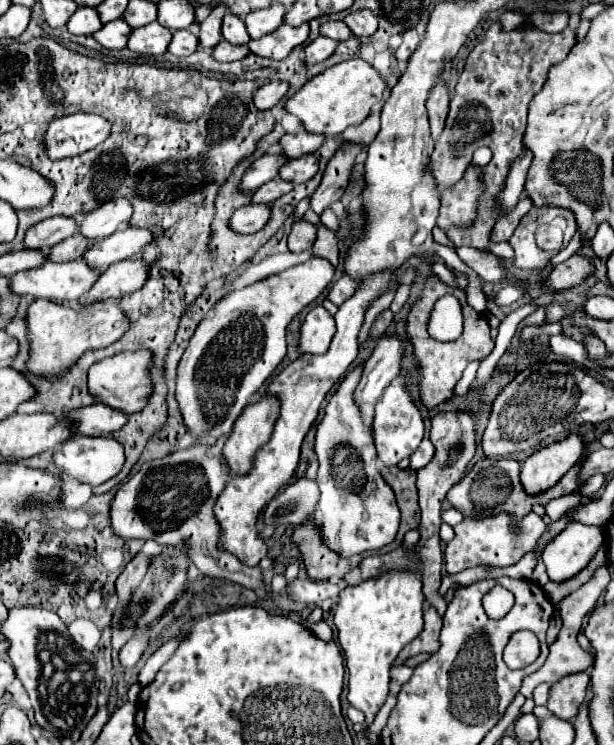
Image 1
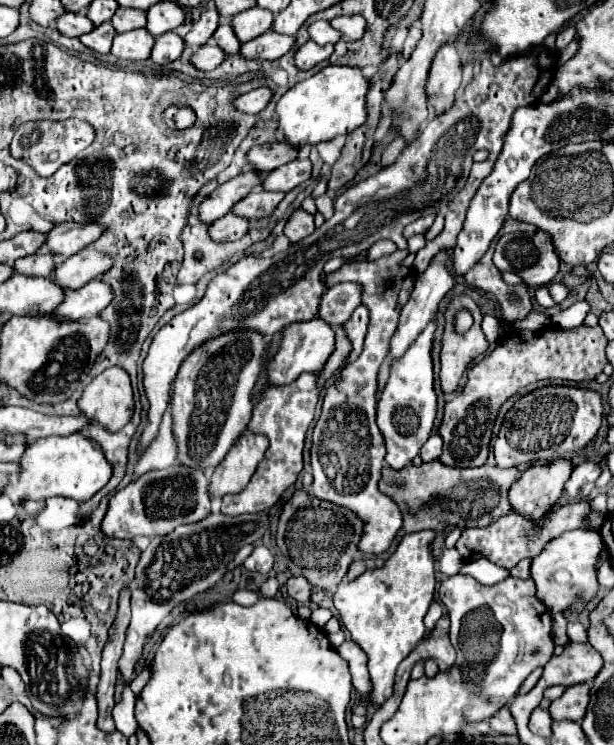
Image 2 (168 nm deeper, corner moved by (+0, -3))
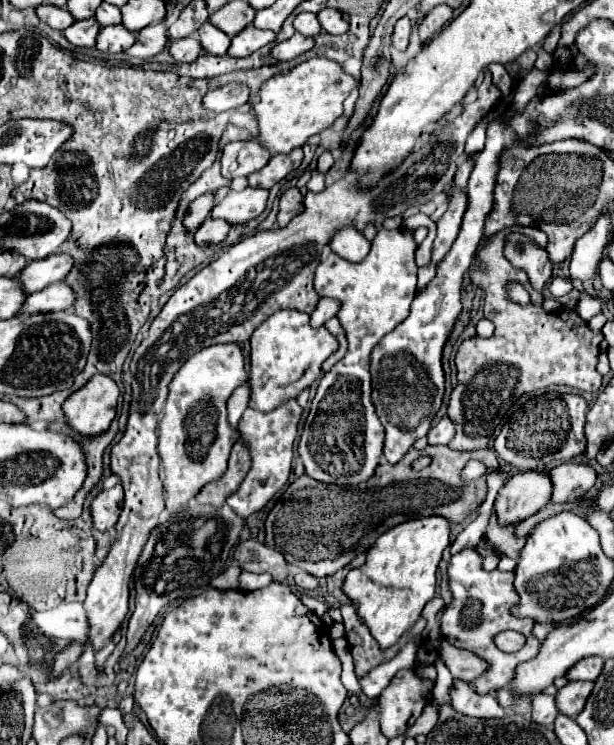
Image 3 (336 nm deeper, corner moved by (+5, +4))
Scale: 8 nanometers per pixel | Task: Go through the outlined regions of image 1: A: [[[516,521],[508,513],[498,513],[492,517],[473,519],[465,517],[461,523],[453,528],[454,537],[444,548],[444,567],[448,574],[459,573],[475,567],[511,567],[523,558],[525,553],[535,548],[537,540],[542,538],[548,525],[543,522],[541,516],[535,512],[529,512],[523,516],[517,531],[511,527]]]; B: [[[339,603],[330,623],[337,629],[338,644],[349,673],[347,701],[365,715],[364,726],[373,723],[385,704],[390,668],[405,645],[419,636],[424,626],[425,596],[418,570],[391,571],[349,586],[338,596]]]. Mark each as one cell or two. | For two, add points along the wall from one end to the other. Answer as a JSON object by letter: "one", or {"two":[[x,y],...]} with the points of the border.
{"A":"one","B":"one"}

